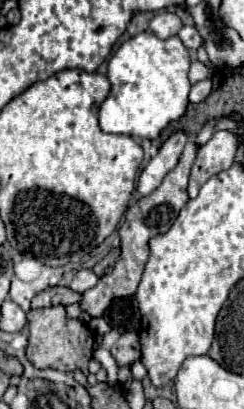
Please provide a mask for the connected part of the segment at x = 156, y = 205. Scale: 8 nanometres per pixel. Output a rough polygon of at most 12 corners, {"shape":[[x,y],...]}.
{"shape":[[184,147],[160,187],[128,207],[120,257],[88,289],[82,311],[102,317],[134,295],[148,241],[166,233],[188,195],[196,147]]}

